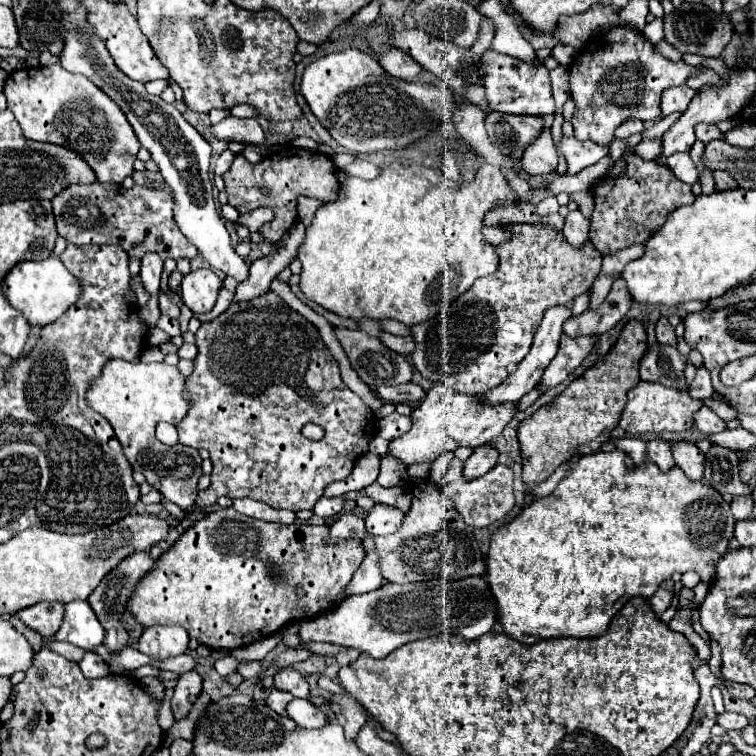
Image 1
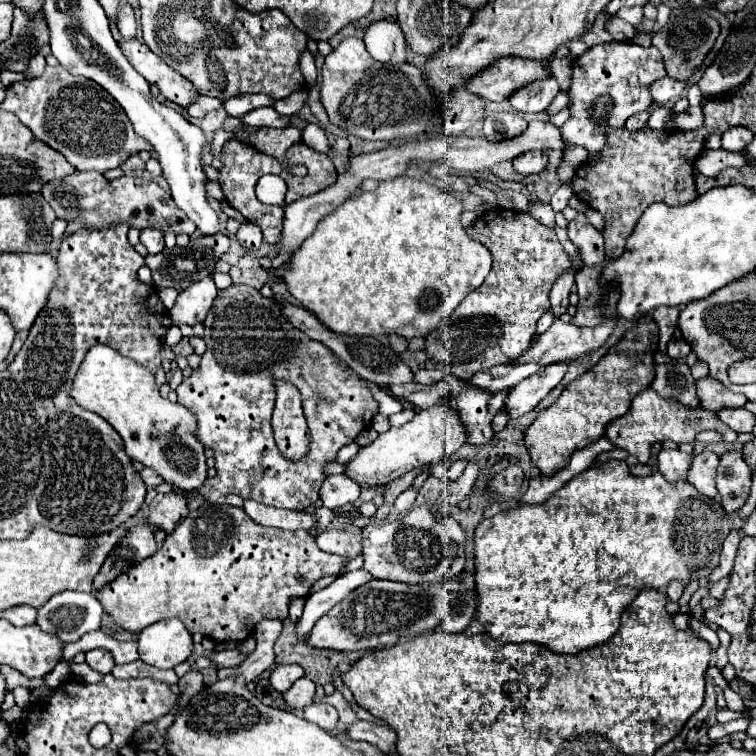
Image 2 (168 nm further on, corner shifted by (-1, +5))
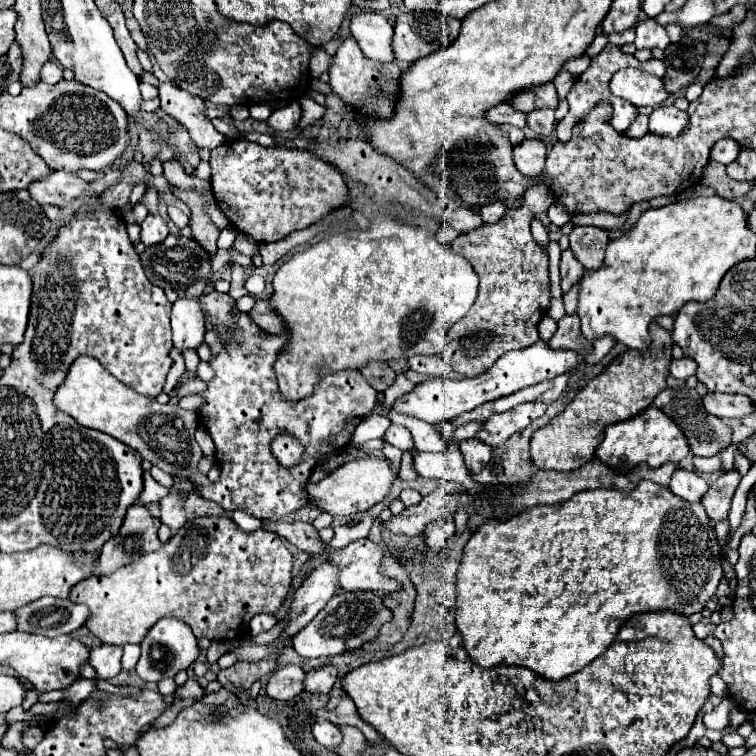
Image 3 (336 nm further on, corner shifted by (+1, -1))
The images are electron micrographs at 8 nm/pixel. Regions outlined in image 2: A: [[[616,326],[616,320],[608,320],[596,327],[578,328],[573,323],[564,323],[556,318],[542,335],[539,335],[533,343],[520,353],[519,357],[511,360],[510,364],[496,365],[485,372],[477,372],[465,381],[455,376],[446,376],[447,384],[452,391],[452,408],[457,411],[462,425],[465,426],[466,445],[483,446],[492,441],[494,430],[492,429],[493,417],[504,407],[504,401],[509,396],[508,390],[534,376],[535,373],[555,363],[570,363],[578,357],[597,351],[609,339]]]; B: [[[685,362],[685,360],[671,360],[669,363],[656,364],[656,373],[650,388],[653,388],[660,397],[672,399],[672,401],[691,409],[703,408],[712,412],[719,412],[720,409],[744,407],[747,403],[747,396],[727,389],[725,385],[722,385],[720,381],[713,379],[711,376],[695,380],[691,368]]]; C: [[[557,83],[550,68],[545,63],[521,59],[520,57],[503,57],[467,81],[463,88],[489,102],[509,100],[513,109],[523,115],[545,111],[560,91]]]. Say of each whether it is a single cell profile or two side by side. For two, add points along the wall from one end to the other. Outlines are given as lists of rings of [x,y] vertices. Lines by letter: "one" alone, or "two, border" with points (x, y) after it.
A: two, border (464, 381), (490, 393), (501, 390), (507, 391)
B: two, border (696, 380), (695, 387), (700, 407)
C: two, border (552, 76), (525, 84), (518, 88), (508, 99)

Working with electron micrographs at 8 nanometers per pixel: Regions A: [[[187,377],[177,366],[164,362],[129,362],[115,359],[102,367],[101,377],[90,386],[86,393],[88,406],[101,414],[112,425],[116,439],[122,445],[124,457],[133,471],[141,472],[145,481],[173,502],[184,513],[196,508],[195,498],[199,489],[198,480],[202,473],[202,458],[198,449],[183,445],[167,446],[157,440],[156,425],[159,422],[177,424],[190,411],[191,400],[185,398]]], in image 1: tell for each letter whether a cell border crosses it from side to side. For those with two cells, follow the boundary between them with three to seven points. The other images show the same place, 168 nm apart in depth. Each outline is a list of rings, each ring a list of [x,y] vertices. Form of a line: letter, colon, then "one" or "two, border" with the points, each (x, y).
A: one

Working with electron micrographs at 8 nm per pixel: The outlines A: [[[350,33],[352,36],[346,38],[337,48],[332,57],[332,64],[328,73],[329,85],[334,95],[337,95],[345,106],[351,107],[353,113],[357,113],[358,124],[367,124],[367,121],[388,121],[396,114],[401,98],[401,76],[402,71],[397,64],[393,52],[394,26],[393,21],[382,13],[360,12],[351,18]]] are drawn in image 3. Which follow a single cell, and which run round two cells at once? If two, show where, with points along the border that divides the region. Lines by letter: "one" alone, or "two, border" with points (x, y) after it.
A: two, border (353, 36), (360, 50), (372, 60), (381, 62), (396, 61)

